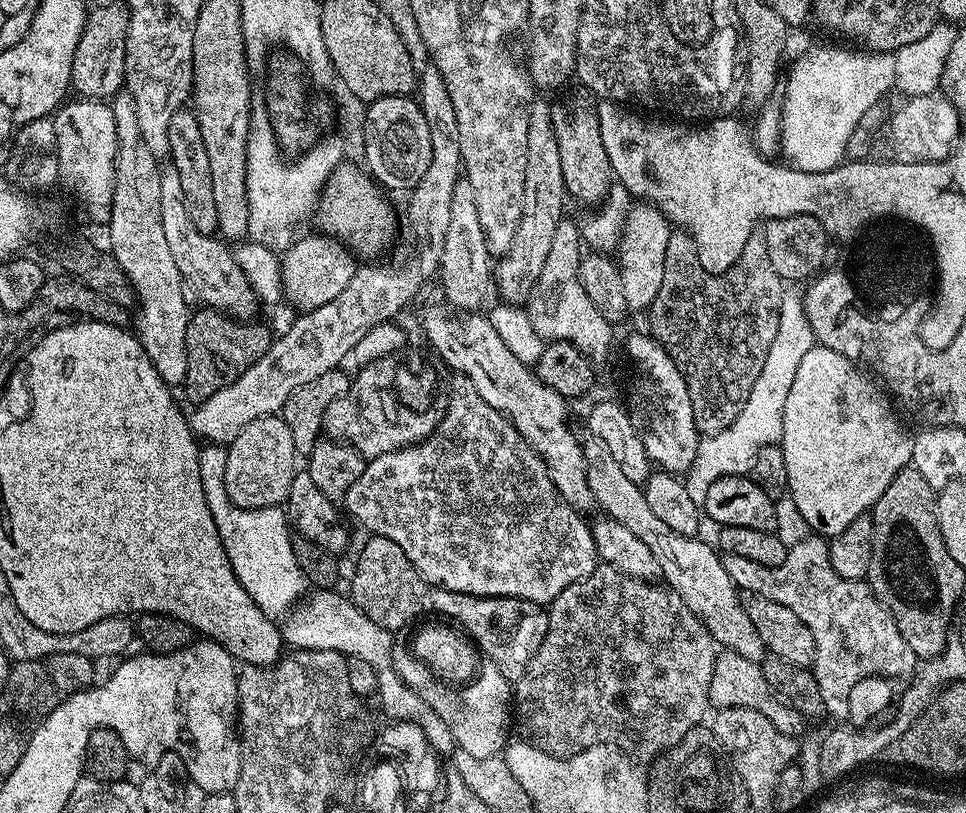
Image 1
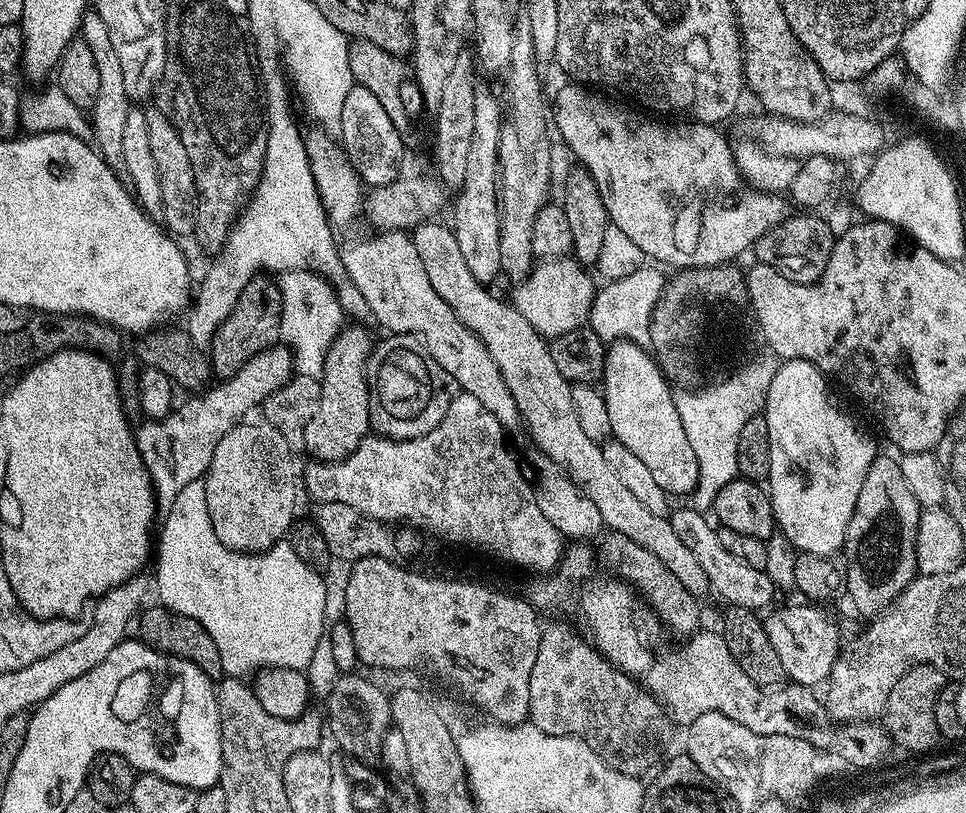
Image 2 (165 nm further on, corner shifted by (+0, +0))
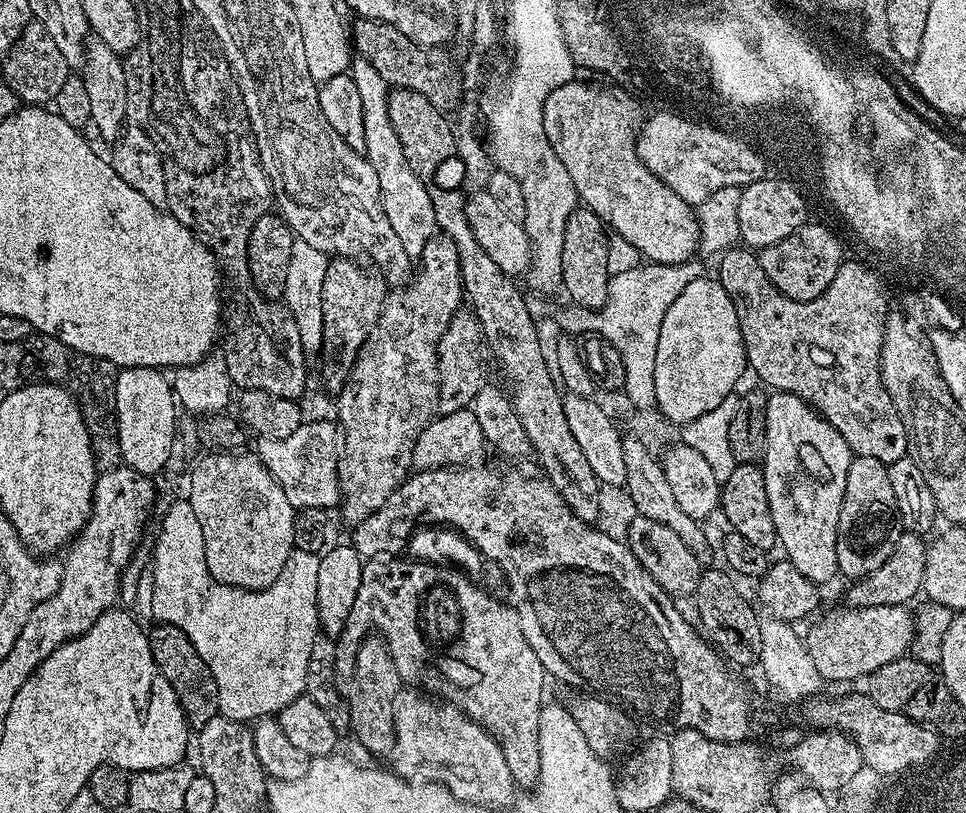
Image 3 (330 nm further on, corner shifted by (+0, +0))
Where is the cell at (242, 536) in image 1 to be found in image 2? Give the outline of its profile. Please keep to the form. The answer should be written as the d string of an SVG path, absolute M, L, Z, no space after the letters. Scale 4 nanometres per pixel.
M203 479L189 482L186 486L182 486L182 490L178 490L178 498L174 498L174 502L166 509L162 516L162 523L158 528L158 556L160 558L156 562L156 584L154 580L154 588L160 591L159 603L163 607L174 610L178 614L186 614L190 618L194 618L202 626L202 630L206 630L206 634L210 634L210 638L214 638L214 646L218 646L218 654L222 658L222 670L224 676L247 677L247 672L251 674L259 673L266 668L299 668L307 669L307 664L316 656L316 651L321 651L322 641L326 636L326 623L324 624L324 611L328 608L328 588L324 585L324 580L319 571L310 566L306 566L306 562L302 562L302 558L298 558L298 554L294 554L291 544L287 542L279 542L272 548L266 549L264 552L235 552L233 548L227 548L218 538L218 534L214 530L214 522L210 518L210 506L206 502L206 486Z

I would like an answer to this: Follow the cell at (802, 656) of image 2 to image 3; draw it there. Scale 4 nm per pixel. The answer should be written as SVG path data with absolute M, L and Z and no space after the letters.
M902 604L877 608L844 606L841 612L822 617L806 632L808 653L814 660L814 670L818 670L821 681L866 678L878 670L878 666L886 666L886 662L909 655L912 640L916 637L916 622L913 613L908 613L908 610Z

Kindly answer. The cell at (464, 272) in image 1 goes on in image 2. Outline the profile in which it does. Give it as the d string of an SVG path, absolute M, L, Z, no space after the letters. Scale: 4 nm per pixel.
M471 51L461 52L458 62L454 62L454 70L450 70L450 75L446 78L446 87L442 89L442 102L438 102L438 110L434 113L434 120L436 120L436 138L432 142L436 162L434 172L444 183L444 187L449 190L459 190L464 186L466 166L470 162L470 142L474 134L474 98L478 91L476 80L472 77L472 60L474 64L474 56Z

